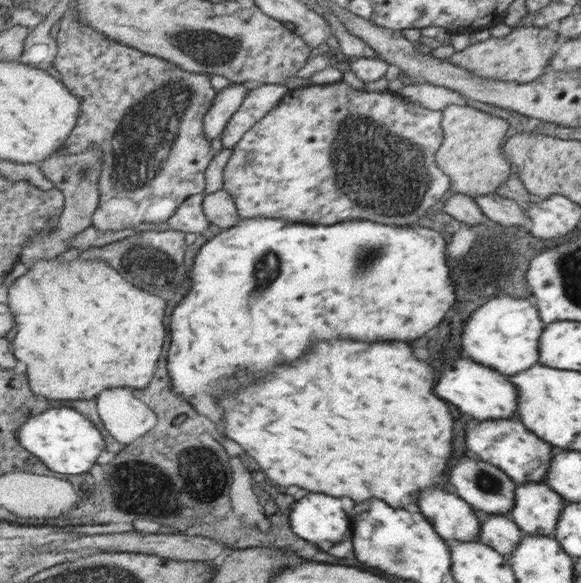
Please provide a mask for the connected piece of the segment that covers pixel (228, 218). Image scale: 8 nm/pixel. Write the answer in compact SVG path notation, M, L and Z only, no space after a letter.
M225 188L209 193L204 201L205 212L213 224L223 229L234 228L243 221L236 199Z

